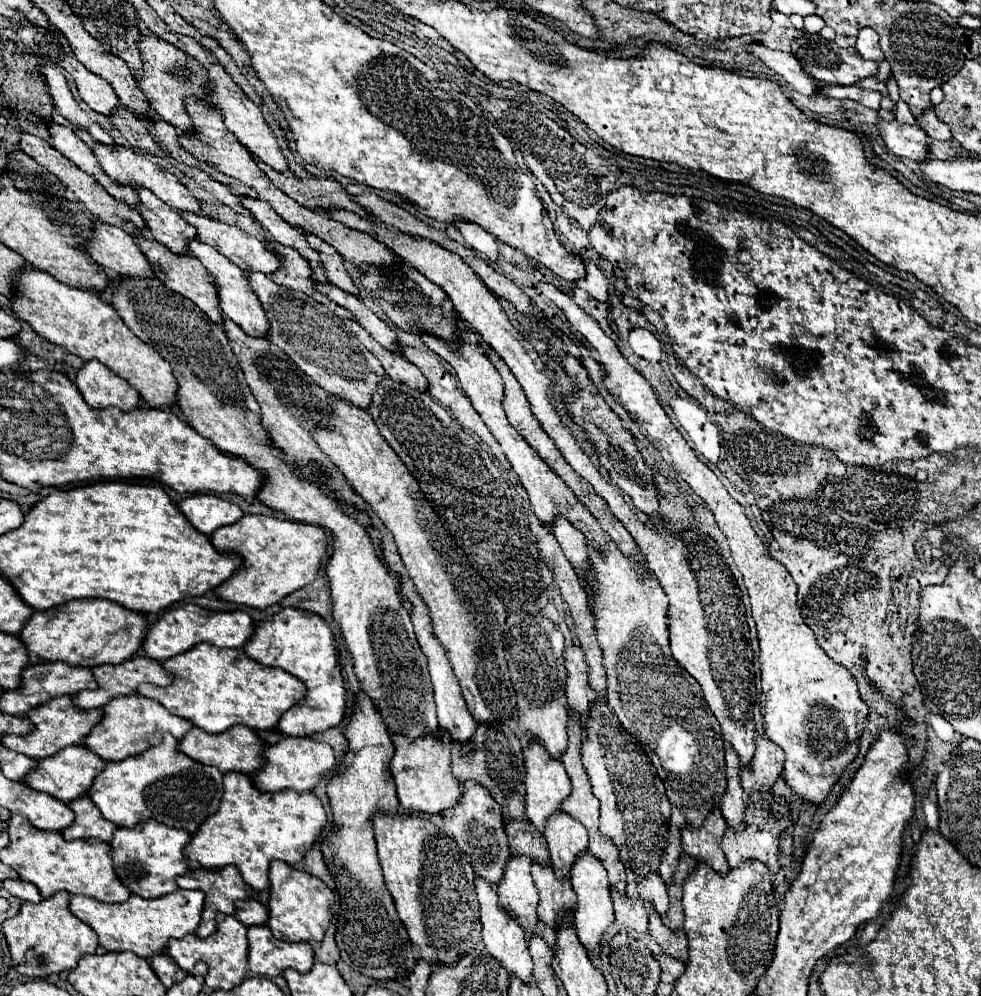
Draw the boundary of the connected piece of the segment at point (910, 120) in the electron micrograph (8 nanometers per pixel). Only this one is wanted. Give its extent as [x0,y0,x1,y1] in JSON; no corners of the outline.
[896,100,915,124]

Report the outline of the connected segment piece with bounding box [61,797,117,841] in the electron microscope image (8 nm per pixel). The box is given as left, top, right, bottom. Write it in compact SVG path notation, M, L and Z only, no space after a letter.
M79 797L69 805L75 811L75 823L67 827L61 835L69 841L73 839L99 839L99 841L111 841L113 833L117 831L117 825L111 821L105 821L101 811L95 807L95 803L89 797Z

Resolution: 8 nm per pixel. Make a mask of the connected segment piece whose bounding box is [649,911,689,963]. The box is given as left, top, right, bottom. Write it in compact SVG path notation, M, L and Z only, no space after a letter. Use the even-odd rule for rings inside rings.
M649 911L649 933L659 943L665 955L671 955L673 959L687 963L689 949L687 949L687 937L683 931L671 931L657 913Z

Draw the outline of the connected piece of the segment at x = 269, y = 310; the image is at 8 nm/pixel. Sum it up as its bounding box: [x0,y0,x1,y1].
[247,271,385,409]

